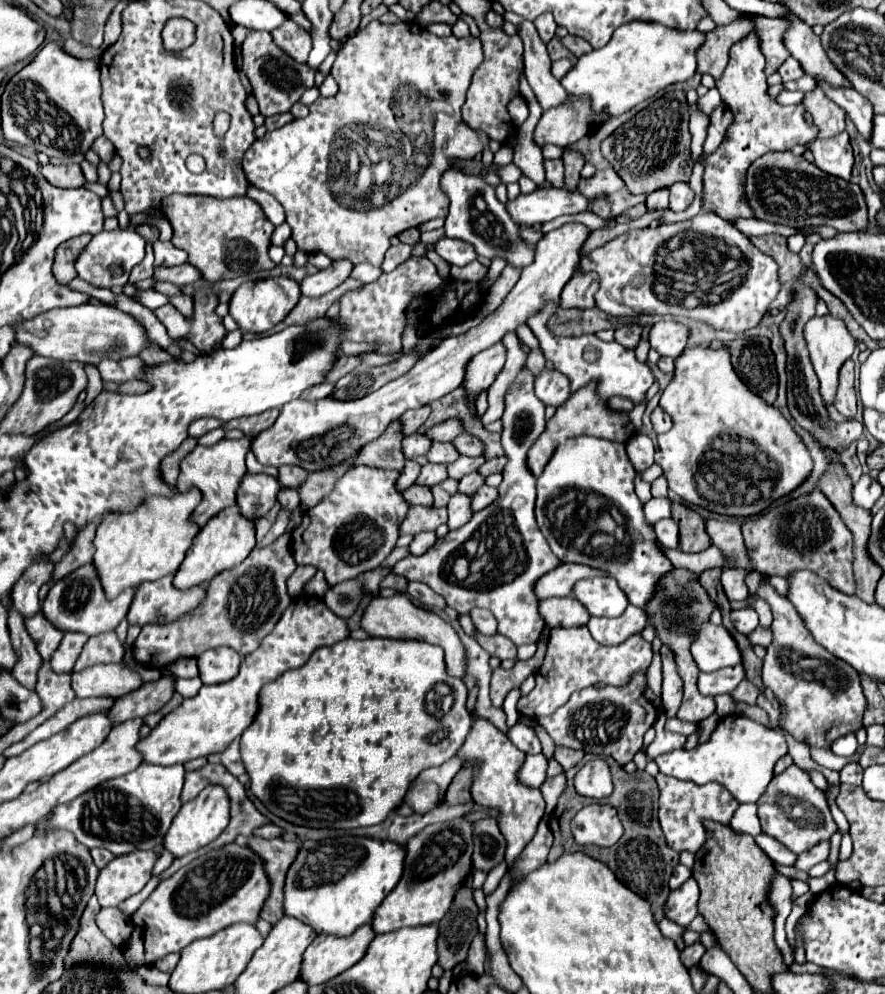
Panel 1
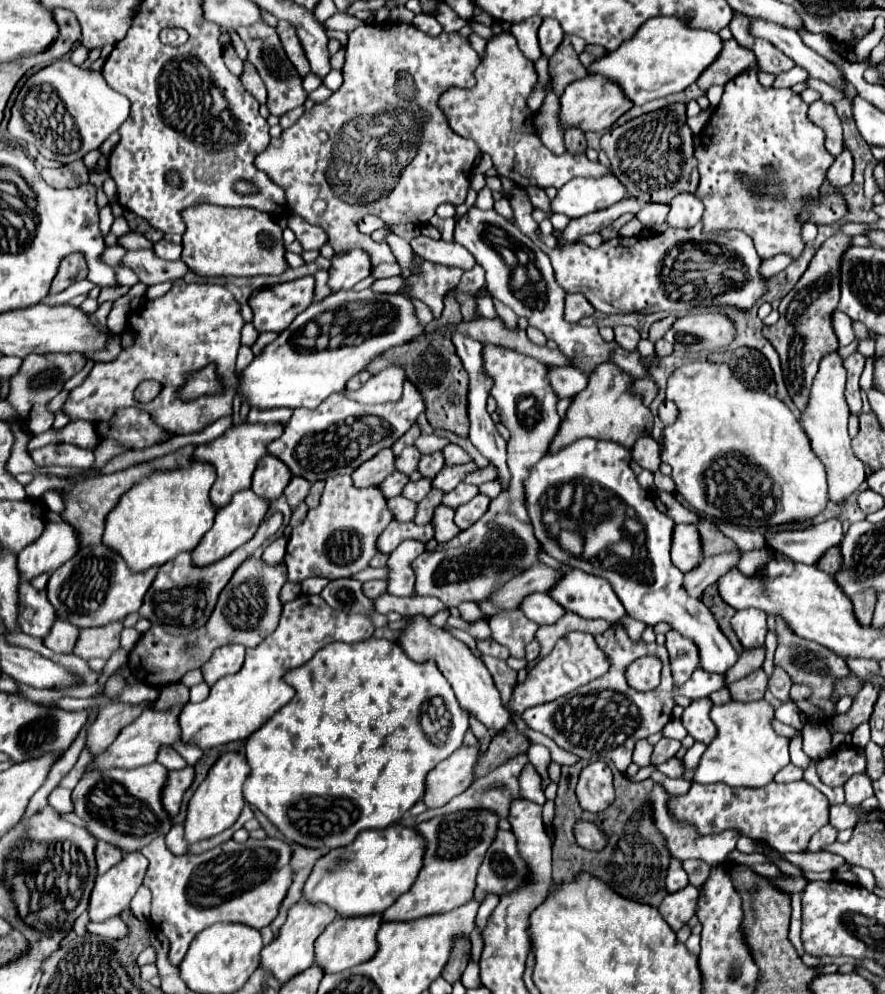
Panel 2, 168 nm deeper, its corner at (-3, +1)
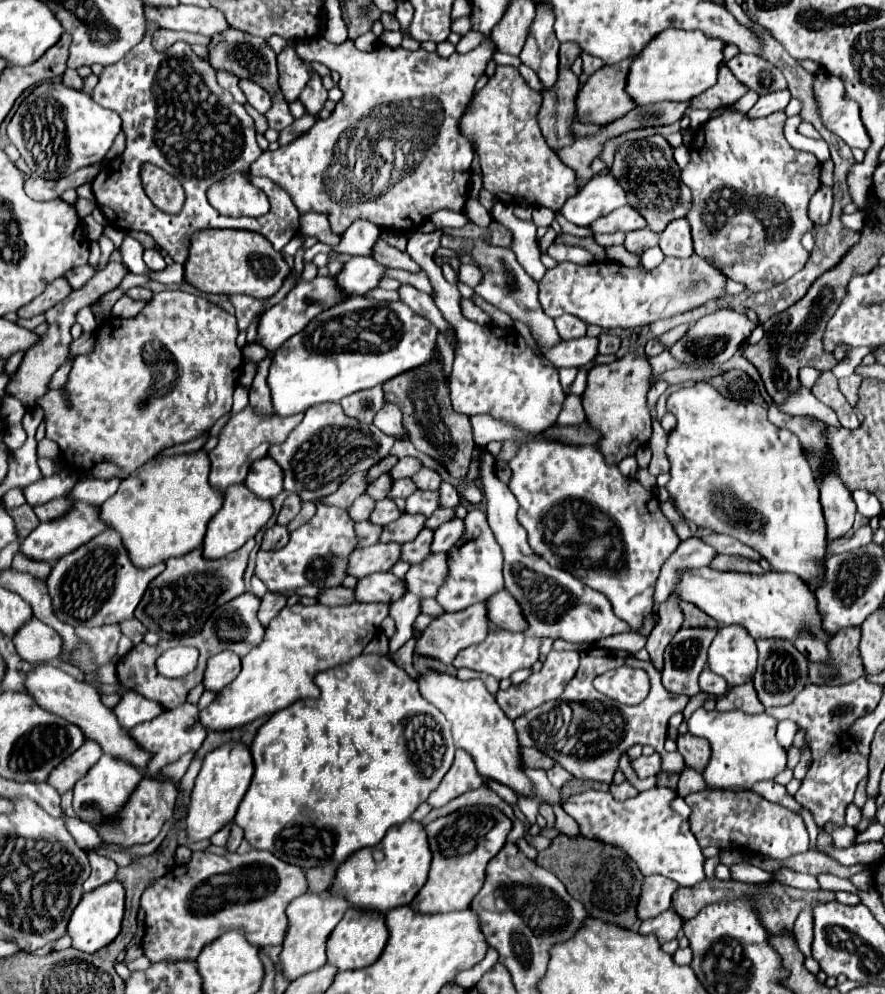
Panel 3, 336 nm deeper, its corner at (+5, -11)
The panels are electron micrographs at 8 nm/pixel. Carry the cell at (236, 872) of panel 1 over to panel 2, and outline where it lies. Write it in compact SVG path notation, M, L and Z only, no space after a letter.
M155 838L141 852L149 860L143 886L153 894L151 920L171 942L169 960L179 966L193 938L215 922L239 922L261 930L275 920L279 906L291 886L291 844L277 838L263 838L239 844L227 840L207 852L175 856L167 850L163 838Z

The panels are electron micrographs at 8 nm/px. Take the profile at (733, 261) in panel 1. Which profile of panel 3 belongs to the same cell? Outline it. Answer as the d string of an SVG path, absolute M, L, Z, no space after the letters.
M697 254L689 258L665 256L665 260L653 270L647 270L643 266L629 268L615 260L593 262L587 266L559 262L541 278L539 302L545 314L551 318L573 314L583 322L601 328L633 328L647 326L673 314L683 314L687 310L699 308L709 300L723 298L727 296L725 284L727 276L709 260L703 260Z

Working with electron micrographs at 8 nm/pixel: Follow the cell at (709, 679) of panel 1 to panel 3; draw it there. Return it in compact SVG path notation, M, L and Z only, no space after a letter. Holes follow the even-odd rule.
M589 648L581 652L581 666L567 690L553 702L537 706L535 710L519 716L515 720L515 730L521 746L533 746L539 752L553 758L575 778L591 778L599 782L611 782L613 774L619 768L621 756L635 744L651 744L657 752L663 754L663 770L681 772L684 758L678 752L665 752L664 742L667 738L667 722L673 714L683 712L689 702L685 694L673 694L663 688L661 672L653 662L637 660L633 654L625 654L609 648ZM619 666L643 668L651 678L651 692L639 706L623 706L605 694L593 688L593 678L605 674L607 670Z

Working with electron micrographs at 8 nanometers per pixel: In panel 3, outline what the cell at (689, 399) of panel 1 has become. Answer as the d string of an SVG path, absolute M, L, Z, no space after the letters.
M697 382L673 392L667 398L667 412L677 418L677 426L669 434L665 448L671 462L671 480L667 482L665 490L673 498L673 504L683 518L701 528L733 536L743 544L761 550L773 570L793 572L807 584L815 586L815 582L821 580L819 576L827 538L819 504L819 488L803 448L799 446L799 438L783 428L773 426L767 420L767 408L753 402L727 400L707 382Z

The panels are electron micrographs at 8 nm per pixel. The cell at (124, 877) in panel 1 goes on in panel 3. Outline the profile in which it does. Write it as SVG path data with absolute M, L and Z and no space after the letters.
M111 880L87 894L83 894L81 902L71 914L67 934L73 938L73 948L95 952L103 946L107 946L121 930L123 920L123 908L125 908L125 886L119 880Z

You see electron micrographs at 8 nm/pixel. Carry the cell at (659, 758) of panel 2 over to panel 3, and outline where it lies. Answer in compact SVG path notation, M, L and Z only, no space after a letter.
M655 752L651 756L641 756L635 762L631 762L633 770L637 772L639 778L649 778L649 776L657 776L661 772L661 756Z

